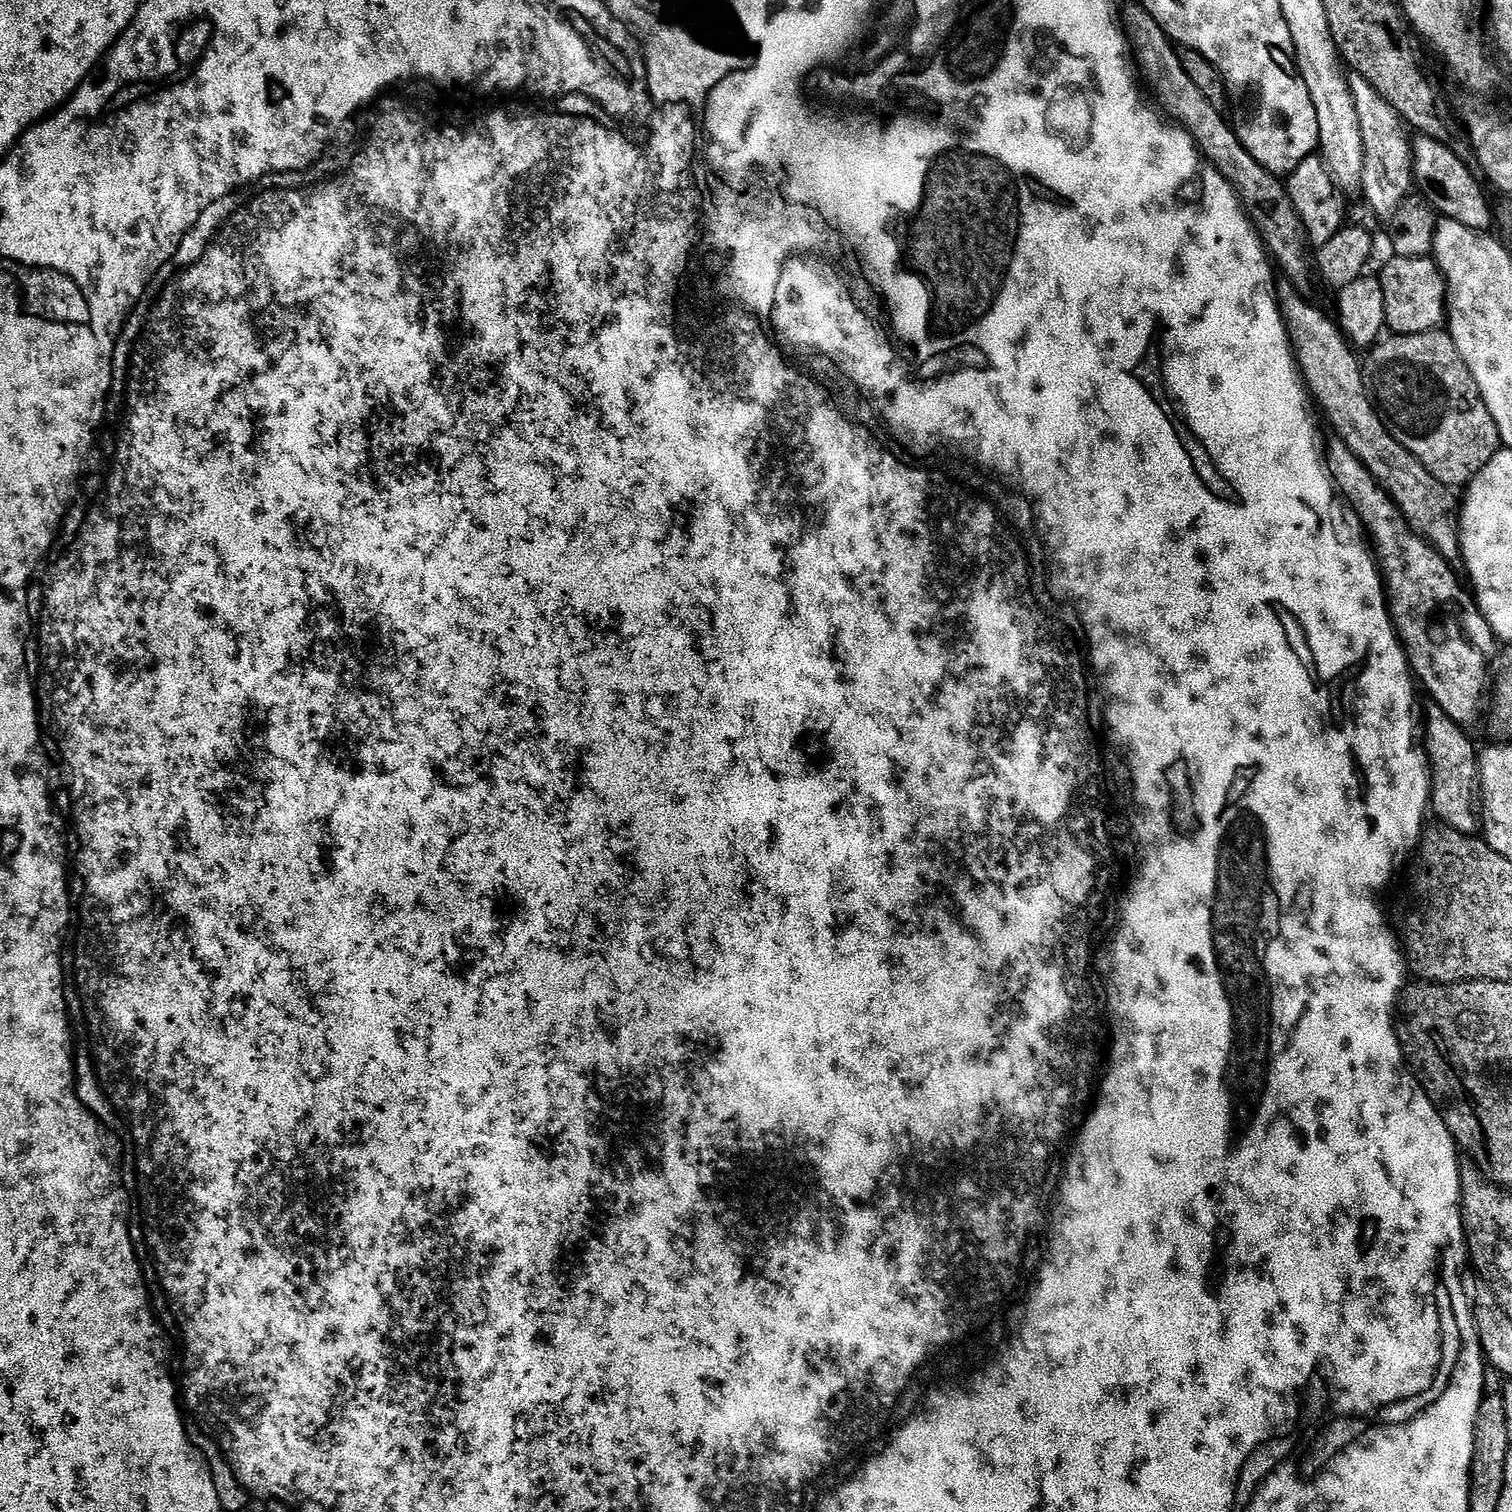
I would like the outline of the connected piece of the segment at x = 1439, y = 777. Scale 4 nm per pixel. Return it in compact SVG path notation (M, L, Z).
M1429 703L1428 721L1423 721L1422 728L1428 731L1428 737L1423 737L1422 748L1428 754L1428 766L1432 774L1432 791L1430 793L1430 812L1436 815L1435 819L1441 824L1450 826L1458 830L1462 836L1475 837L1482 828L1482 816L1478 811L1478 801L1481 799L1480 794L1480 762L1478 759L1478 748L1472 745L1472 740L1467 736L1465 729L1461 725L1448 717L1446 710L1442 706Z

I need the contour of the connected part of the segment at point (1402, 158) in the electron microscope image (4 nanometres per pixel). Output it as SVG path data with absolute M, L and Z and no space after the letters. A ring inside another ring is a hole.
M1353 75L1350 80L1352 98L1359 120L1363 140L1363 180L1361 193L1373 212L1382 220L1389 219L1405 203L1406 194L1414 184L1414 148L1411 139L1407 138L1404 122L1397 111L1380 97L1372 88L1372 83L1363 76Z

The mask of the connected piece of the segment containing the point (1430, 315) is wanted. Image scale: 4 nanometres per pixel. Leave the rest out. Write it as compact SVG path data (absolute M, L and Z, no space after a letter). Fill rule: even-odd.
M1393 255L1391 259L1378 272L1382 294L1385 295L1384 323L1387 331L1398 336L1409 336L1439 329L1446 320L1448 286L1435 259L1398 255Z

